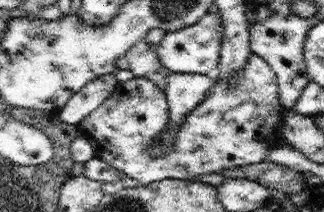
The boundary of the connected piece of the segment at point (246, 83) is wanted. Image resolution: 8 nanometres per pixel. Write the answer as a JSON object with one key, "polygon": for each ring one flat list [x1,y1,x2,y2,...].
{"polygon":[[251,52,247,64,239,68,235,76,231,76,227,81,216,76,215,84,211,86,211,93,207,92,205,101,199,103,185,117,182,127,179,128,178,137,173,143,173,149,169,149,169,153,153,157,149,153,149,148,153,138,166,129,169,122,169,105,166,93,155,82,145,77,134,77,119,82,109,98,80,121,79,135,95,147,97,158,128,175,128,179,134,184,147,185,168,179,193,180,197,175,219,173,225,168,261,163,267,155,270,155,271,149,277,148,277,143,285,140,280,134,280,127,287,109,281,104,278,89,277,78,271,66,265,59]]}

